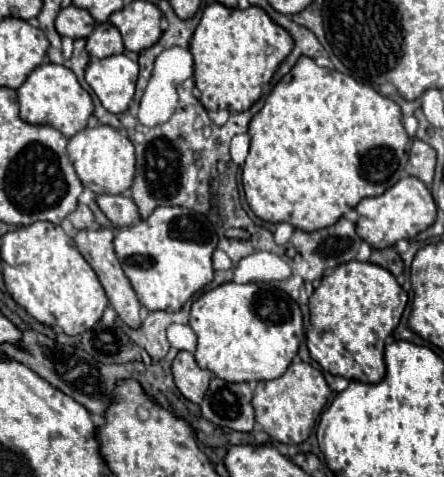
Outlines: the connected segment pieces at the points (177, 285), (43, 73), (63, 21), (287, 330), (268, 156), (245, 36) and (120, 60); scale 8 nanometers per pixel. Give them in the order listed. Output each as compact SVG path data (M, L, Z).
M158 206L150 218L120 228L114 236L116 256L140 304L148 310L178 310L214 278L212 252L218 236L210 220L180 206Z
M58 64L38 66L26 82L16 90L20 100L20 118L30 124L46 124L60 130L66 138L72 138L86 128L90 114L94 112L92 96L80 86L74 72Z
M68 6L62 8L58 18L56 18L56 30L60 36L70 36L70 38L86 38L94 30L96 22L90 16L88 10L78 8L78 6Z
M226 282L214 290L204 292L198 300L194 300L190 310L190 326L198 336L198 350L194 352L200 368L210 370L214 376L230 382L260 382L274 380L282 376L298 354L298 346L304 340L302 312L298 304L280 288L268 282L250 282L250 284L234 284Z
M302 56L296 66L274 86L264 108L250 122L250 154L241 168L241 183L252 212L266 222L288 222L312 232L334 224L362 198L380 196L394 186L408 162L410 138L402 126L400 106L380 96L370 85L352 76L320 68Z
M220 2L208 4L190 42L190 52L194 56L194 82L202 92L200 102L206 110L228 110L232 114L248 110L262 96L262 86L272 80L292 46L292 36L272 22L260 6L240 10L228 8Z
M114 54L102 60L92 60L86 68L86 82L92 86L102 106L112 114L126 112L134 98L138 64L126 54Z

